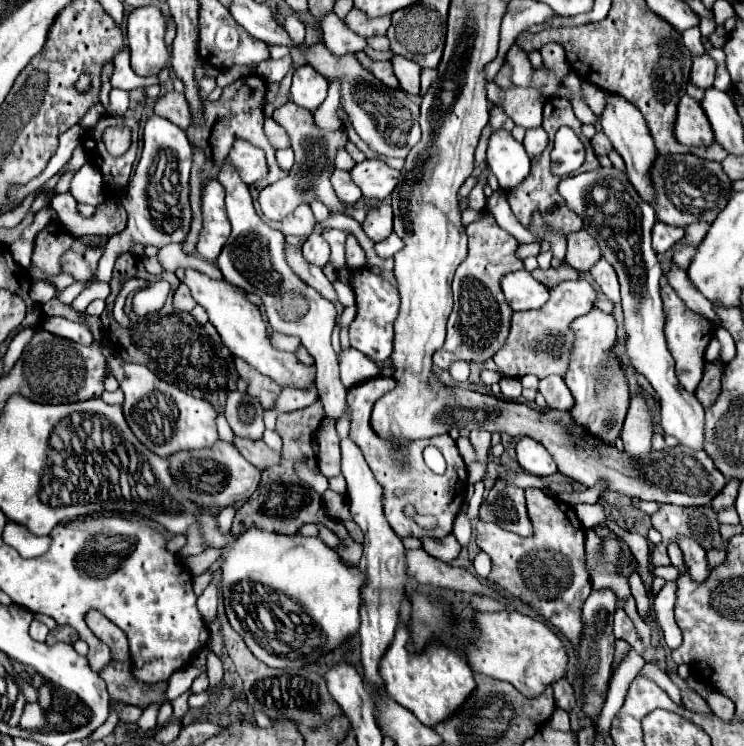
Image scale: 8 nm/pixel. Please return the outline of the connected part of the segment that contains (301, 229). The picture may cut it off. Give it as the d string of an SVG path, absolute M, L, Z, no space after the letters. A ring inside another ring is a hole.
M298 206L296 212L292 212L294 218L290 218L290 228L282 228L280 230L286 234L286 236L310 236L314 232L314 224L316 224L316 218L310 210L310 206Z

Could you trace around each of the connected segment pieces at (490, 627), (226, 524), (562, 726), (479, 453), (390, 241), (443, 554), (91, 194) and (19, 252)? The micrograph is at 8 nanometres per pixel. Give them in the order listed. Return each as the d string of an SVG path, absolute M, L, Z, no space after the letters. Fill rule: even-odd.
M478 612L476 638L466 648L468 664L474 672L506 680L528 698L540 696L546 686L562 680L568 672L568 652L562 640L544 622L520 612Z
M232 506L223 508L217 515L218 525L221 532L229 532L233 523L236 510Z
M558 708L558 710L548 718L548 726L552 726L554 730L570 730L568 712L564 712L564 710Z
M472 430L469 435L471 444L474 446L476 451L476 460L478 462L486 462L489 457L490 449L490 432L486 430Z
M392 232L386 240L378 242L374 248L376 248L376 254L386 260L386 258L392 258L402 248L402 240L400 240L400 236L396 232Z
M448 534L446 538L440 538L440 540L424 538L422 544L424 544L424 550L426 550L430 556L440 558L442 562L452 562L454 558L458 558L460 548L462 548L462 546L456 542L454 534Z
M84 164L72 176L72 180L70 180L70 192L76 198L76 202L82 202L82 204L98 206L100 202L104 202L100 170L96 170L96 166L92 166L92 164Z
M16 240L10 246L10 252L20 266L24 266L24 268L30 266L30 254L32 254L32 242L30 240Z

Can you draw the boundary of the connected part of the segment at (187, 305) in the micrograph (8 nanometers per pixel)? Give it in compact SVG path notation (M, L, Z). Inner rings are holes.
M186 284L178 286L178 290L174 292L172 304L174 304L176 312L190 312L196 306L196 302L194 302L194 298L192 298L192 294L190 294L190 290L188 290Z

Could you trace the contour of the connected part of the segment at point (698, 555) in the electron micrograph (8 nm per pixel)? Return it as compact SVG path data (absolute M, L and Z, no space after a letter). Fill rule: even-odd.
M680 538L678 544L684 552L684 562L686 562L686 570L688 570L690 578L698 584L704 582L712 570L706 560L706 550L696 540L690 540L690 538Z

